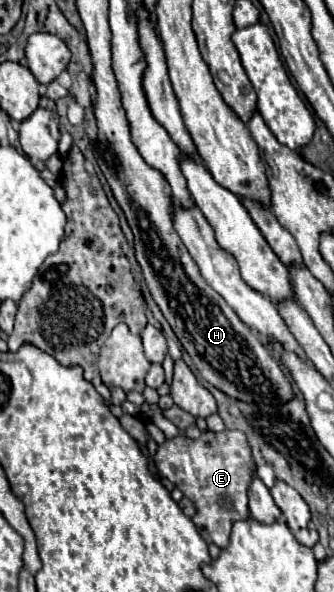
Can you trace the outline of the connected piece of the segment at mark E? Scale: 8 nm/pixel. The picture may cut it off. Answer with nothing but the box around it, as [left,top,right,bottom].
[154,429,256,549]

